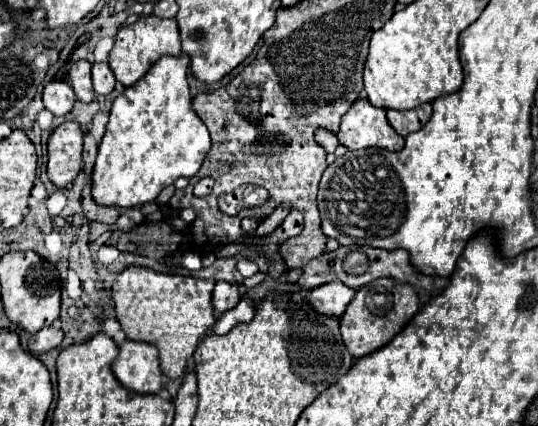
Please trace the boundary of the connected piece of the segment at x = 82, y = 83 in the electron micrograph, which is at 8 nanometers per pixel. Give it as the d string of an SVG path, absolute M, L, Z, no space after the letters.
M78 60L72 68L70 68L70 84L78 96L78 100L82 102L90 102L94 100L94 90L92 90L92 64L88 60Z

